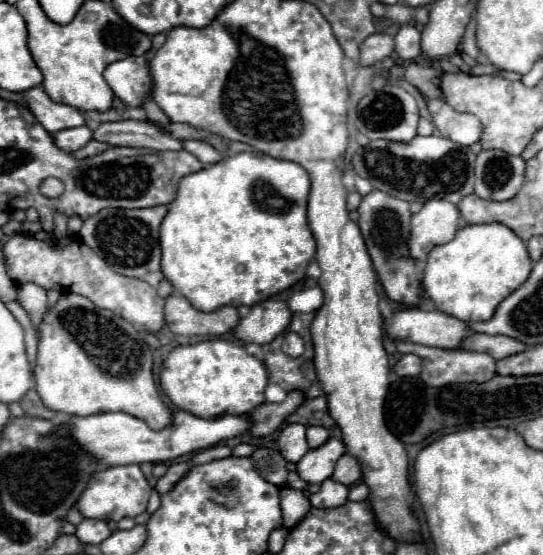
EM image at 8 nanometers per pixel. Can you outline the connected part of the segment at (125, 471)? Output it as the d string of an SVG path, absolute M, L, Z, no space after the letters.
M127 464L127 466L113 466L107 470L101 470L95 480L87 486L87 492L79 498L79 512L85 518L97 518L97 520L115 520L119 522L121 518L129 516L135 518L137 514L143 514L147 508L151 496L151 488L137 464Z

